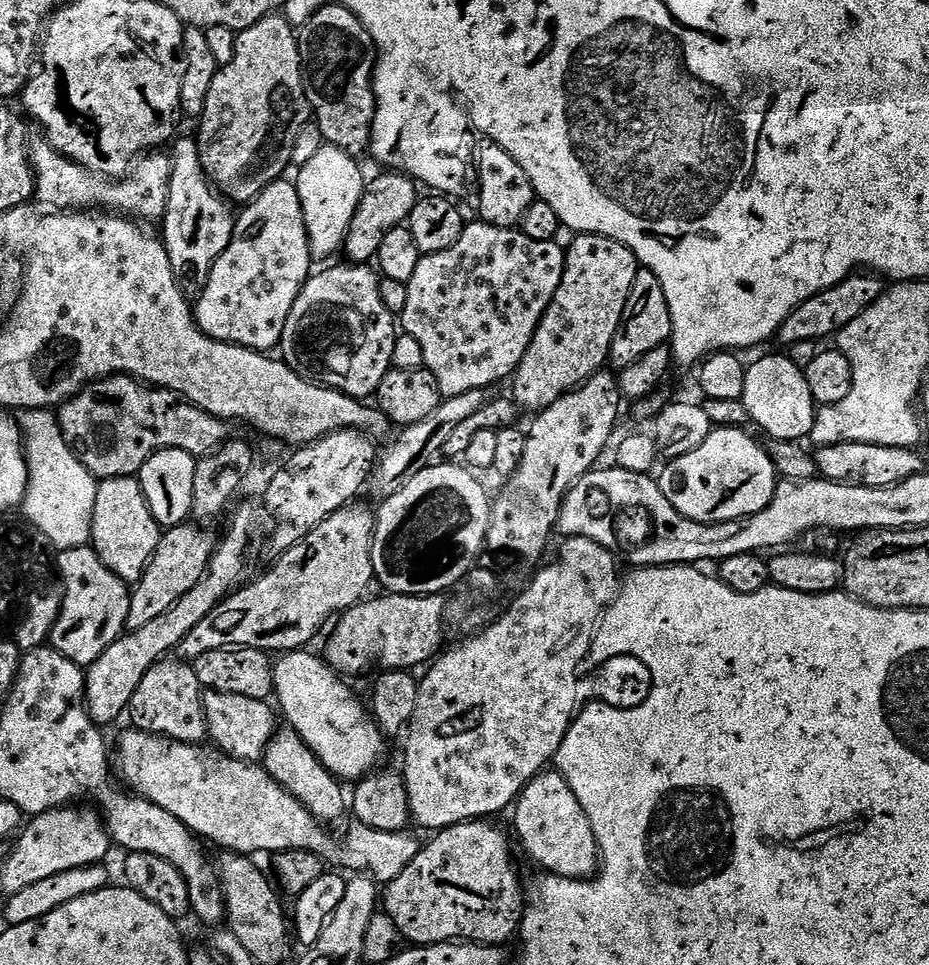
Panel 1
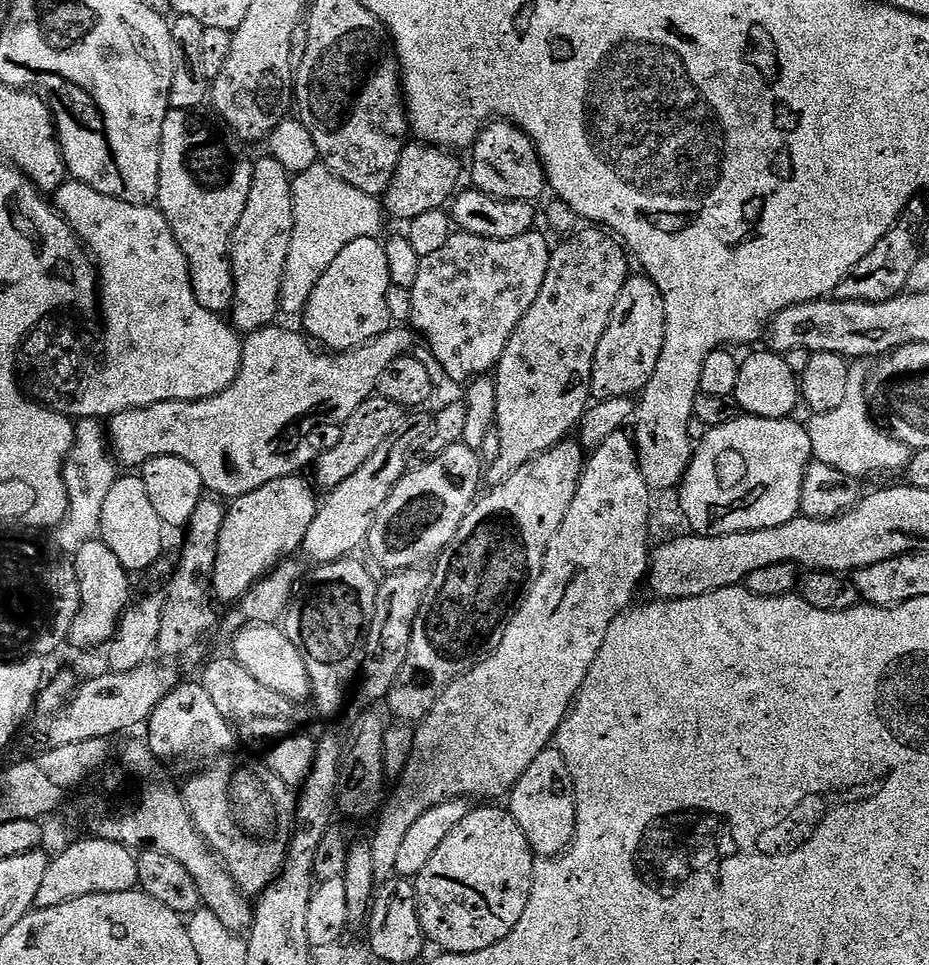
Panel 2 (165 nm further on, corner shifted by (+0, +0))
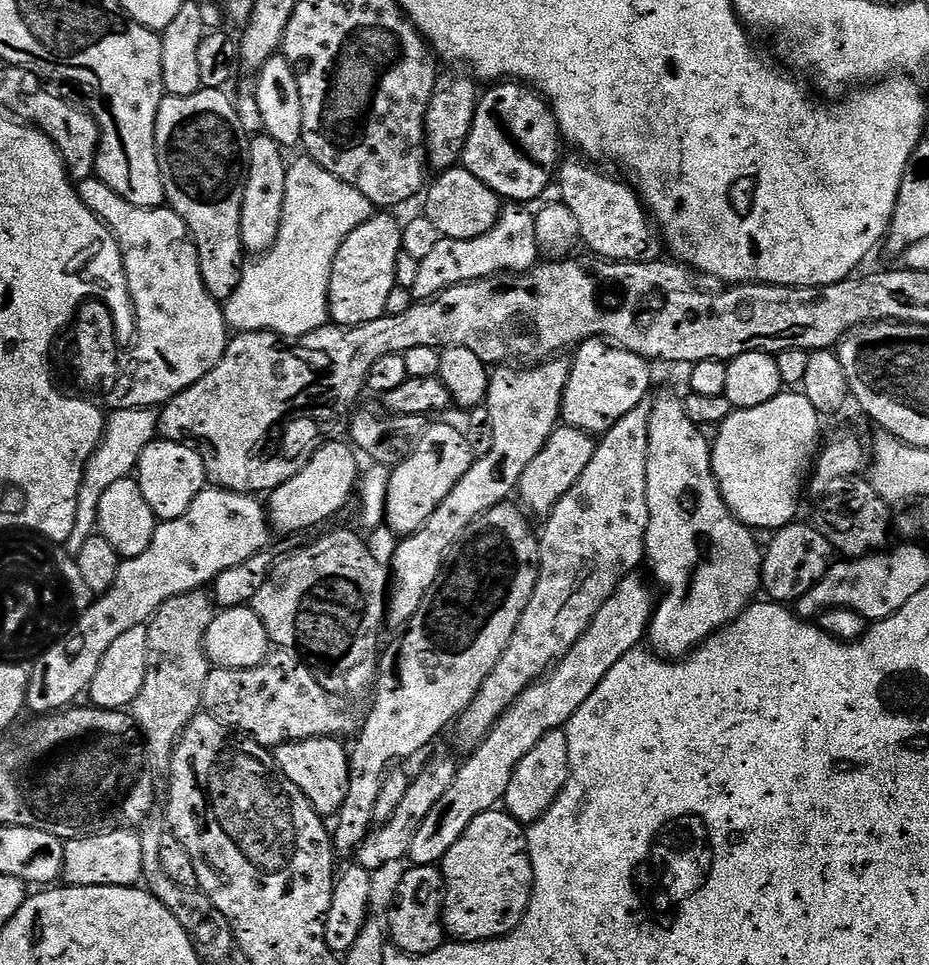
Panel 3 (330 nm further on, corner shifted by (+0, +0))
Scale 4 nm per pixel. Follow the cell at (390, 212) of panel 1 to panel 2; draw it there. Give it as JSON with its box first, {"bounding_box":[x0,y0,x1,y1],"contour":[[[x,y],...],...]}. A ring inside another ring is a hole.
{"bounding_box":[382,142,460,222],"contour":[[[409,142],[404,145],[402,158],[394,170],[394,178],[382,197],[382,207],[389,217],[401,222],[418,218],[429,210],[447,209],[457,195],[460,184],[460,160],[455,151],[435,148],[433,144]]]}

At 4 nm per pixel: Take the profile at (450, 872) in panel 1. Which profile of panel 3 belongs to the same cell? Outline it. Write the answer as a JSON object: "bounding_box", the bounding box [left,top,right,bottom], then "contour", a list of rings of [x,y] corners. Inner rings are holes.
{"bounding_box":[442,810,532,944],"contour":[[[493,810],[486,814],[478,814],[478,818],[474,818],[474,822],[470,822],[470,826],[466,826],[466,834],[462,834],[462,838],[458,838],[458,842],[454,842],[454,846],[450,846],[450,850],[445,854],[442,861],[443,868],[444,931],[453,941],[465,944],[477,944],[480,940],[496,940],[499,936],[509,936],[522,922],[522,918],[526,914],[528,903],[532,897],[532,863],[530,862],[530,854],[528,853],[528,833],[525,825],[521,824],[519,820],[515,820],[507,810]]]}

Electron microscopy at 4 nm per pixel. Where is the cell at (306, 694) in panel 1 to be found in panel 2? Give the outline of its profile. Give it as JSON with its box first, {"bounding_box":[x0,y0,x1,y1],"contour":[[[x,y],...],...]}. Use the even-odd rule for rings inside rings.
{"bounding_box":[231,624,312,702],"contour":[[[249,624],[240,629],[231,637],[232,652],[234,659],[243,666],[262,686],[269,690],[278,690],[286,699],[293,702],[307,701],[312,694],[312,683],[306,670],[306,662],[302,654],[290,642],[283,627],[271,624]]]}

